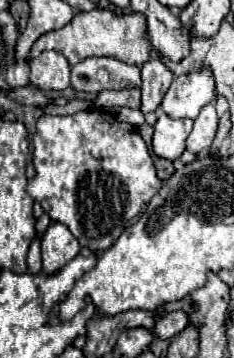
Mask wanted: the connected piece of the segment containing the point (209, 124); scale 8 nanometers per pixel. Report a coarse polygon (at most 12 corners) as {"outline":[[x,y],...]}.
{"outline":[[213,104],[201,108],[187,150],[203,154],[217,132]]}

